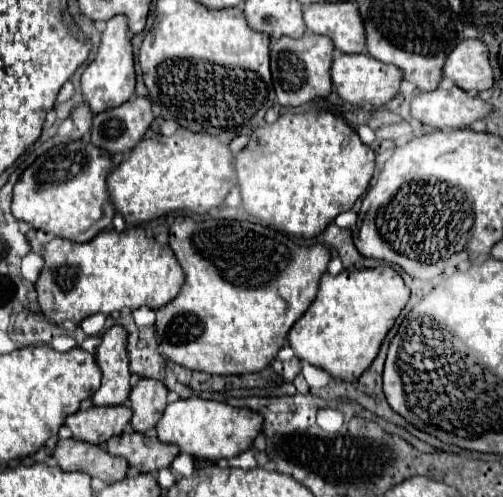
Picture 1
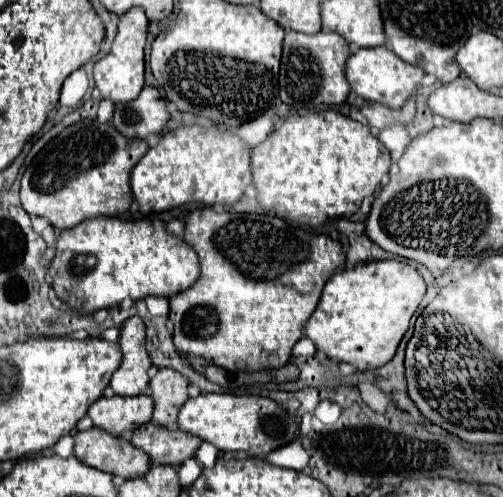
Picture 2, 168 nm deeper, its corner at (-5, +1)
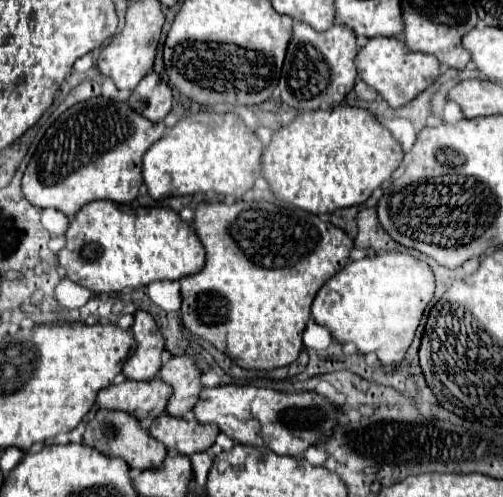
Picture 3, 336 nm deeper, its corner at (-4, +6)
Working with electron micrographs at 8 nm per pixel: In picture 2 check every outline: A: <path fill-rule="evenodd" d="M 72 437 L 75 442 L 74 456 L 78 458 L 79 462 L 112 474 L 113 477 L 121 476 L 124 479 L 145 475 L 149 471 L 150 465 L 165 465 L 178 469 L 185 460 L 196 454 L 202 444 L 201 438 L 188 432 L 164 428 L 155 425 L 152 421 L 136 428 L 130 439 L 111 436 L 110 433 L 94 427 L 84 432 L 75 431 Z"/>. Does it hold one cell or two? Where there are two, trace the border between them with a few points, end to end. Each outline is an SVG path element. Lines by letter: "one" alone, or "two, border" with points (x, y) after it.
A: two, border (130, 439), (129, 441), (149, 458), (150, 464)

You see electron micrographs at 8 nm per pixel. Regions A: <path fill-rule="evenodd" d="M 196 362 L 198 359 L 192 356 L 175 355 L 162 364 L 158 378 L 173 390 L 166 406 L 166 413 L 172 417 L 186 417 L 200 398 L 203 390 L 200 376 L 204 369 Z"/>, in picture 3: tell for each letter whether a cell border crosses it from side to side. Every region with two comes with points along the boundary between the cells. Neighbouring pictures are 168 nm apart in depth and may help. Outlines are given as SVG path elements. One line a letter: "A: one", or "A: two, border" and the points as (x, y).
A: one

